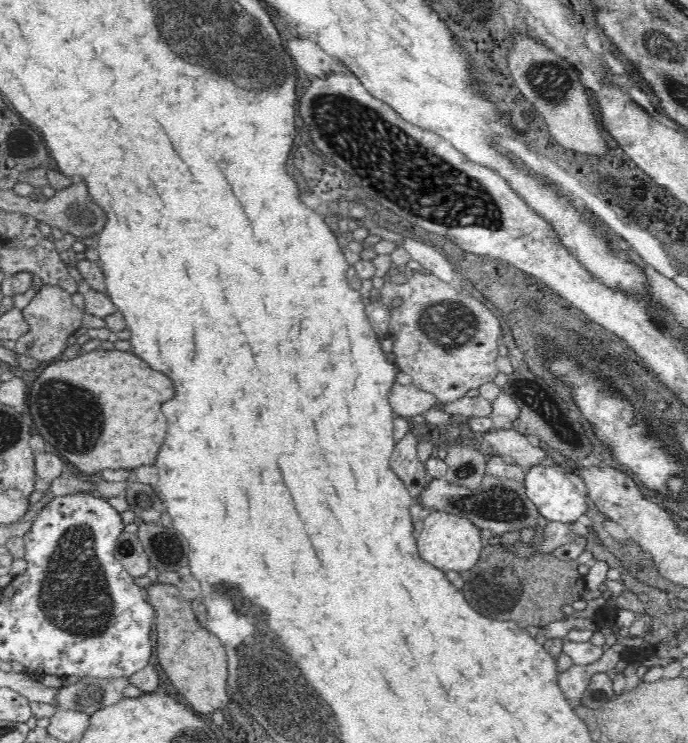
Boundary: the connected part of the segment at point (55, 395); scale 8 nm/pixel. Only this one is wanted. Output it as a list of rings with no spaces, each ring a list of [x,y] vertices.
[[[92,350],[92,352],[82,352],[76,358],[62,360],[61,358],[55,358],[50,361],[50,364],[42,370],[41,374],[32,384],[30,384],[30,390],[27,391],[25,397],[26,406],[24,407],[32,415],[33,426],[35,426],[37,432],[45,440],[49,449],[52,449],[56,454],[60,454],[60,457],[66,462],[67,465],[74,468],[74,464],[84,470],[84,472],[92,472],[92,470],[109,469],[131,469],[133,470],[140,464],[153,464],[154,458],[156,458],[156,452],[160,448],[160,442],[164,438],[164,432],[166,432],[166,418],[160,410],[160,398],[164,402],[164,398],[172,398],[172,382],[162,376],[160,372],[148,368],[148,364],[144,362],[140,357],[137,357],[133,352],[121,352],[120,350]]]

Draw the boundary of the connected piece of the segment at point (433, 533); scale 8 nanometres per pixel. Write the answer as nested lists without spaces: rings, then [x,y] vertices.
[[[431,508],[430,514],[422,520],[422,531],[417,537],[417,548],[424,560],[438,566],[440,570],[445,572],[455,570],[461,573],[472,568],[480,557],[483,548],[480,531],[481,529],[464,515]]]

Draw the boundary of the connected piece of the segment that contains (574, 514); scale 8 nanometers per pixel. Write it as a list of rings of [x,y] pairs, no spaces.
[[[538,462],[529,463],[524,467],[524,490],[528,498],[538,506],[543,521],[571,522],[587,510],[584,496],[580,490],[566,478],[566,473],[556,464]]]

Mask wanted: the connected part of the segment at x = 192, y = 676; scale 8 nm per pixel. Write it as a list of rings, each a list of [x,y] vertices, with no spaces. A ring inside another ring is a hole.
[[[157,580],[144,588],[144,600],[154,611],[156,658],[171,684],[189,700],[190,706],[202,714],[210,714],[215,707],[228,704],[224,682],[227,674],[227,651],[223,641],[209,634],[195,619],[184,588]]]

